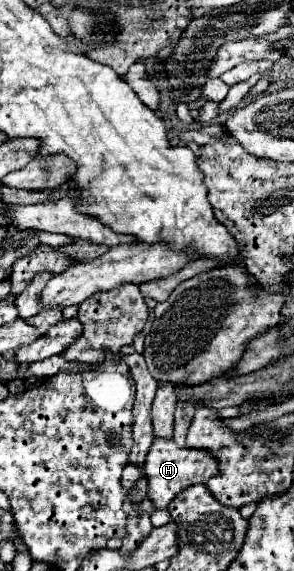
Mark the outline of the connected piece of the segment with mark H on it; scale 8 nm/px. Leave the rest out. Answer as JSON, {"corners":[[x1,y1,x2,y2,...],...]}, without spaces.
{"corners":[[156,437,144,461,144,473,148,479,148,499,156,505,156,509,164,509,182,489,196,483,206,483,212,475,216,475,218,461,208,449,176,449,174,439]]}

